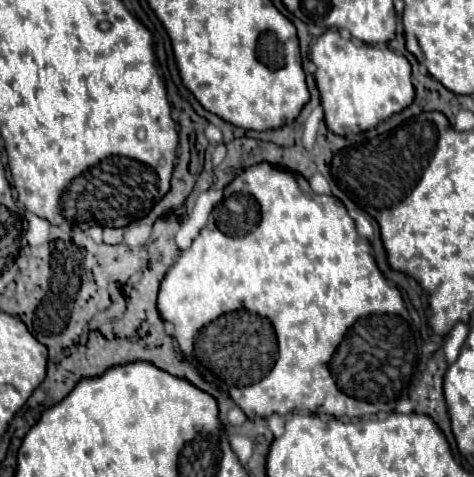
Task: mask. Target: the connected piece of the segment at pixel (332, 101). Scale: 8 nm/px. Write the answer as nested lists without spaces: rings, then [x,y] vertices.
[[[328,29],[310,47],[310,59],[318,67],[316,85],[326,113],[326,127],[336,135],[356,129],[368,131],[414,101],[414,87],[410,81],[412,67],[404,55],[388,47],[358,45],[342,37],[340,31]]]

